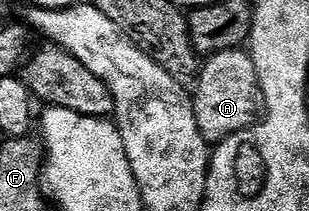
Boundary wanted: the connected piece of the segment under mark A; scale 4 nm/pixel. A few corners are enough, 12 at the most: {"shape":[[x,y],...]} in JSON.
{"shape":[[245,48],[211,53],[193,90],[208,143],[257,125],[264,113]]}

